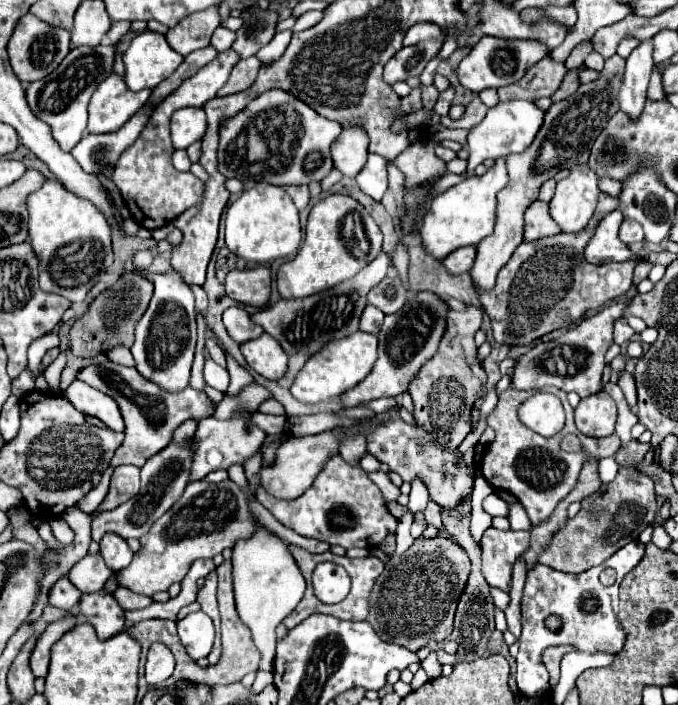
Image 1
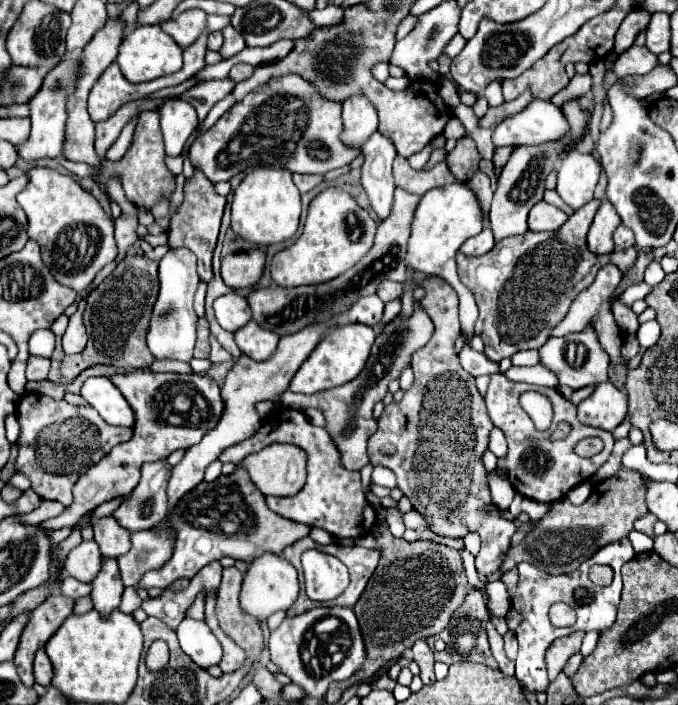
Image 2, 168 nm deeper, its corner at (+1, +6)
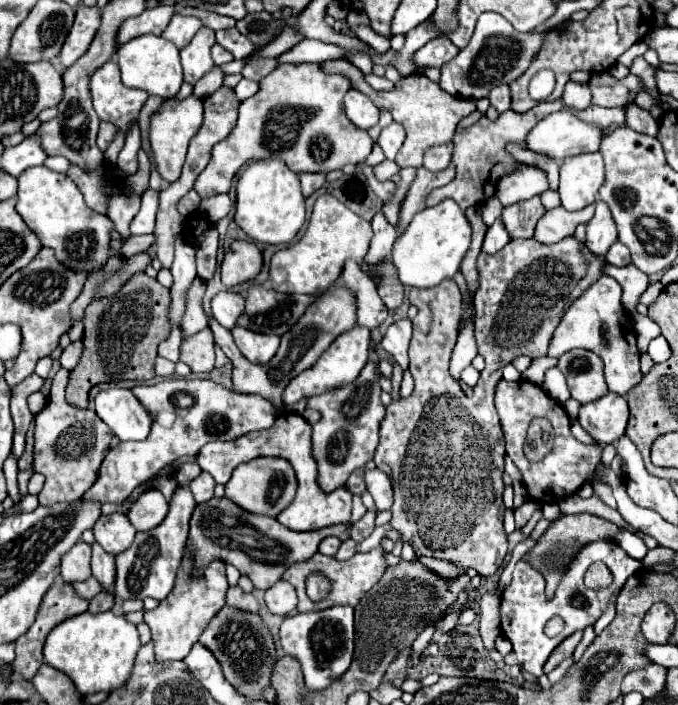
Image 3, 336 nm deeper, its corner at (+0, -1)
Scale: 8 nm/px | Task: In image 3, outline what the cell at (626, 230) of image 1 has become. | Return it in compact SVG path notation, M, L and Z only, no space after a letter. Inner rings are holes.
M616 242L612 244L612 248L606 254L606 262L614 266L626 266L630 264L630 250L622 242Z

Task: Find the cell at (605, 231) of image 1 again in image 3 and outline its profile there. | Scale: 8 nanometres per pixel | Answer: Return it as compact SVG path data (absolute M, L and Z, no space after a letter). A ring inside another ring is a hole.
M602 200L596 202L596 214L588 222L588 232L586 232L586 246L592 250L596 256L606 256L610 246L618 240L616 236L616 224L610 216L610 210Z

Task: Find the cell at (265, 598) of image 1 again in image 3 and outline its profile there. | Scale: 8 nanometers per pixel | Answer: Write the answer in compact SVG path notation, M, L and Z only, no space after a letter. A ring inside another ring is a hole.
M278 580L272 588L266 590L264 600L266 600L266 606L268 606L268 610L272 614L286 616L296 608L294 586L290 582L286 582L286 580Z

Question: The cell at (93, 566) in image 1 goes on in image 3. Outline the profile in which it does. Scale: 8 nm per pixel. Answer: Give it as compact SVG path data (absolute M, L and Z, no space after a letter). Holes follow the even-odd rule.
M80 540L72 546L72 550L66 556L62 556L60 574L68 584L82 582L82 580L88 580L92 576L92 572L90 572L90 552L92 552L92 546Z

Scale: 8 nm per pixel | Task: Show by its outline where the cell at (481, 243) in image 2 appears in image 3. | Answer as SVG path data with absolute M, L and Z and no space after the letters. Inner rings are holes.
M496 220L496 222L488 228L488 232L486 232L482 252L486 252L486 254L494 254L494 252L498 252L500 248L504 248L508 242L510 242L510 236L508 236L504 224L502 224L500 220Z

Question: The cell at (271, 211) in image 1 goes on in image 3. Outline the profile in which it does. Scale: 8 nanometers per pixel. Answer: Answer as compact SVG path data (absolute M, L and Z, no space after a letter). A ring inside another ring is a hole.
M258 160L248 164L236 186L236 216L234 222L256 242L288 244L304 224L304 196L294 172L280 160Z

